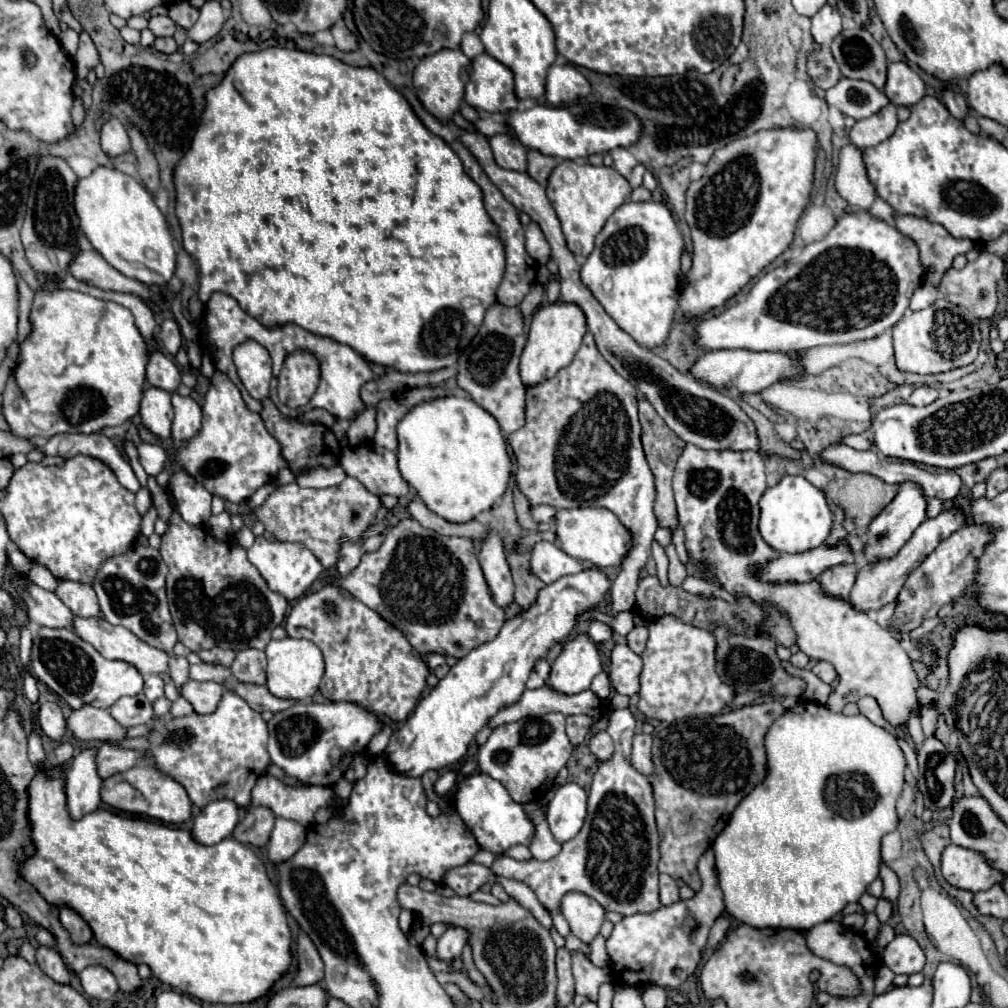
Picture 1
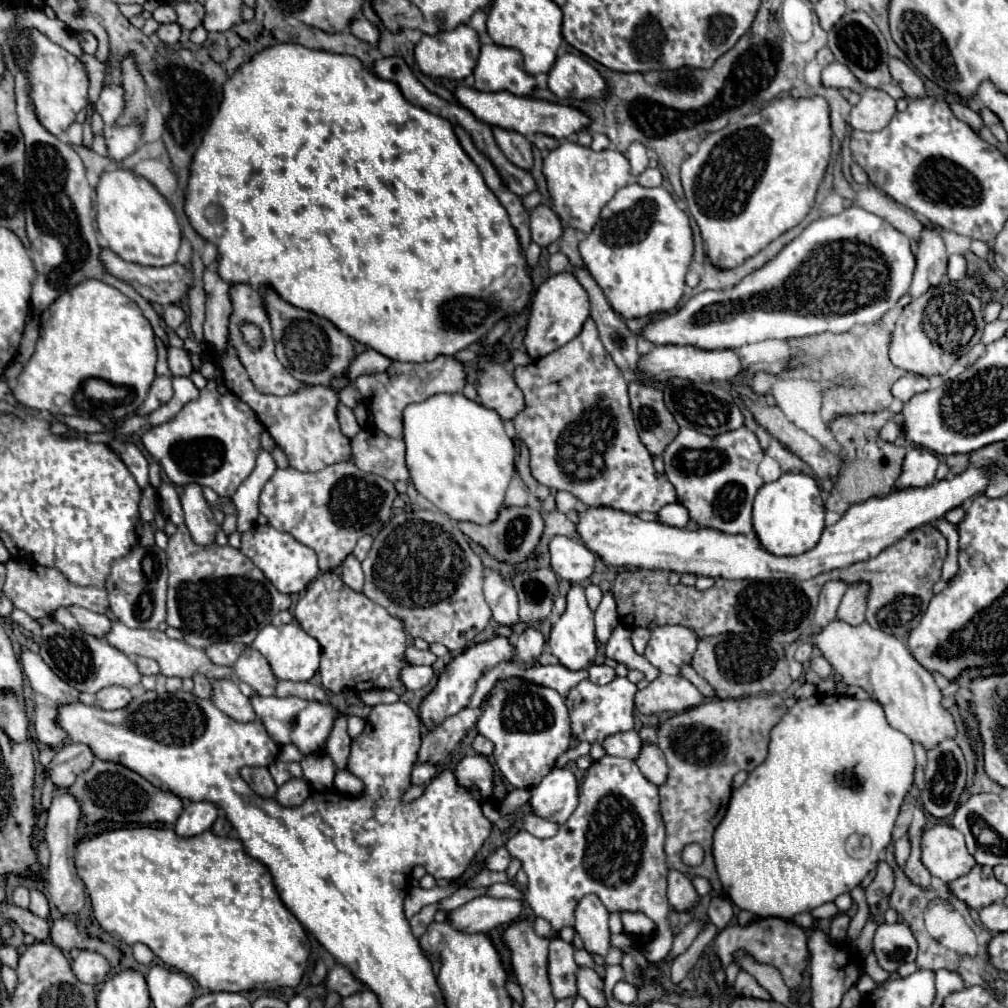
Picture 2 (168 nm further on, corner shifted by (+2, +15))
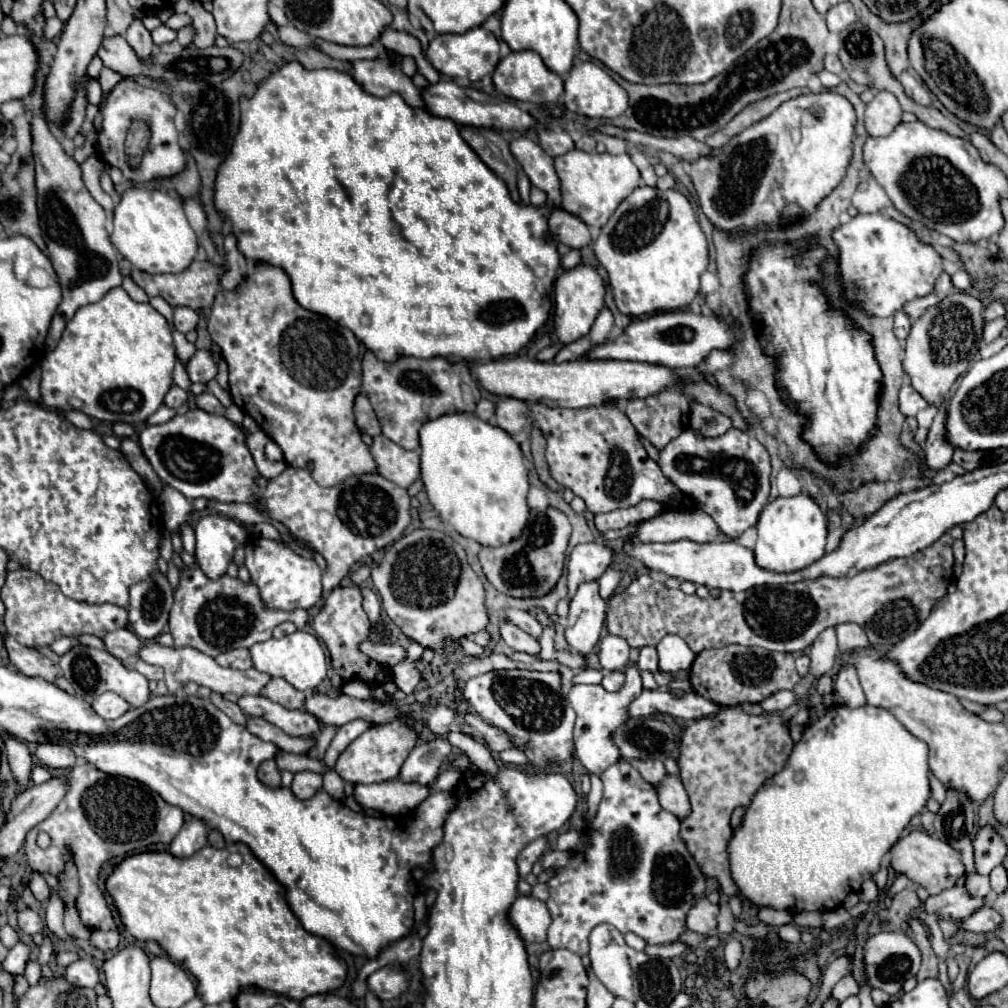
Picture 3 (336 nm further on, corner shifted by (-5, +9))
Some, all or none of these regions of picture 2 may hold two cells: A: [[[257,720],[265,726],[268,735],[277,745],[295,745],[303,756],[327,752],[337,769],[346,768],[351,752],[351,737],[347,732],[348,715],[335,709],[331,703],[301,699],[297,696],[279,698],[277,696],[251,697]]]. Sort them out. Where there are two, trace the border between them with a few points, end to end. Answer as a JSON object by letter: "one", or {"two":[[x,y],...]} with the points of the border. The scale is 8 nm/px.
{"A":{"two":[[342,714],[335,720],[324,744],[326,751]]}}

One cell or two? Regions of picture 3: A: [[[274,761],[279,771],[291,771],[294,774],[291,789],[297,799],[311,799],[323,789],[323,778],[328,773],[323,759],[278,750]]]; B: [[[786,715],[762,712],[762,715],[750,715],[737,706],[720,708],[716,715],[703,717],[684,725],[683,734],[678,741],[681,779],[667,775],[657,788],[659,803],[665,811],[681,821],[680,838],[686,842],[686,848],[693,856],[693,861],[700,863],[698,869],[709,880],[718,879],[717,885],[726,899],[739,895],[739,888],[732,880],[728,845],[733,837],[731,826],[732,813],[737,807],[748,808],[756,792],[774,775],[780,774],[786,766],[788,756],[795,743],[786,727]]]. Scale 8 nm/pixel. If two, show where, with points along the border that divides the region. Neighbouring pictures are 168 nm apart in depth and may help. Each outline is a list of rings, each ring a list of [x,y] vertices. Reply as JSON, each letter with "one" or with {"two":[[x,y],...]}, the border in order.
{"A":{"two":[[294,774],[298,770],[311,770],[324,775]]},"B":{"two":[[681,779],[680,781],[689,799],[691,809],[690,814],[681,821]]}}

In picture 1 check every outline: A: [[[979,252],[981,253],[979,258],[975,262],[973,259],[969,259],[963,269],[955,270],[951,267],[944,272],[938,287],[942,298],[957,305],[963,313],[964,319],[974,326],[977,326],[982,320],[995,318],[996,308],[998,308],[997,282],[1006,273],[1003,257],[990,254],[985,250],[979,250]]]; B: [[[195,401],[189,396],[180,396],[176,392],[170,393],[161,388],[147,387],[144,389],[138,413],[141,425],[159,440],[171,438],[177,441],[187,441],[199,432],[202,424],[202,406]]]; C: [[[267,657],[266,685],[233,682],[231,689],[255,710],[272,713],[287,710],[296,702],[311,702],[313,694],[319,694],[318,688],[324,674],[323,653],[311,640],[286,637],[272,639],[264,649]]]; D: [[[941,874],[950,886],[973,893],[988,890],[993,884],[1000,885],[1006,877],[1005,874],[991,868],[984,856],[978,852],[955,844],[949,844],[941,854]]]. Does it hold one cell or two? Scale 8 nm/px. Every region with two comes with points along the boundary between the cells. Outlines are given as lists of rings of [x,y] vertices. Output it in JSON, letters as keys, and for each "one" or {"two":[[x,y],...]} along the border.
{"A":"one","B":{"two":[[172,393],[171,407],[173,409],[173,416],[170,426],[170,437]]},"C":{"two":[[266,684],[266,687],[278,697],[294,699],[296,701]]},"D":"one"}

